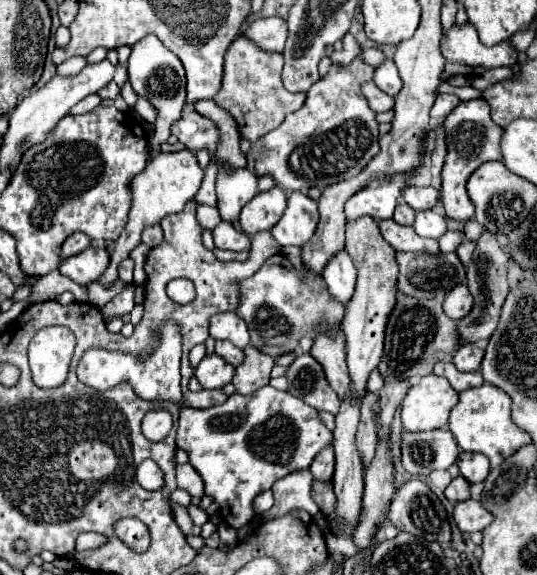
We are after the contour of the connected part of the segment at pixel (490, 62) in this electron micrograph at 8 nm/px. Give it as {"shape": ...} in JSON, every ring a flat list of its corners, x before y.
{"shape":[[466,22,462,26,454,24,442,36,442,40,440,40,440,52,442,52,444,60,446,60,446,70,442,70,442,74,440,74,442,80,448,80,450,76,472,78,472,76,476,76,482,70,490,70,490,68,498,68,498,66,512,66,518,60,518,52,512,46,510,40,500,42,500,44,494,44,494,46,484,46,480,42,480,38,478,38,478,32,476,32,474,24,470,24,470,22]]}

